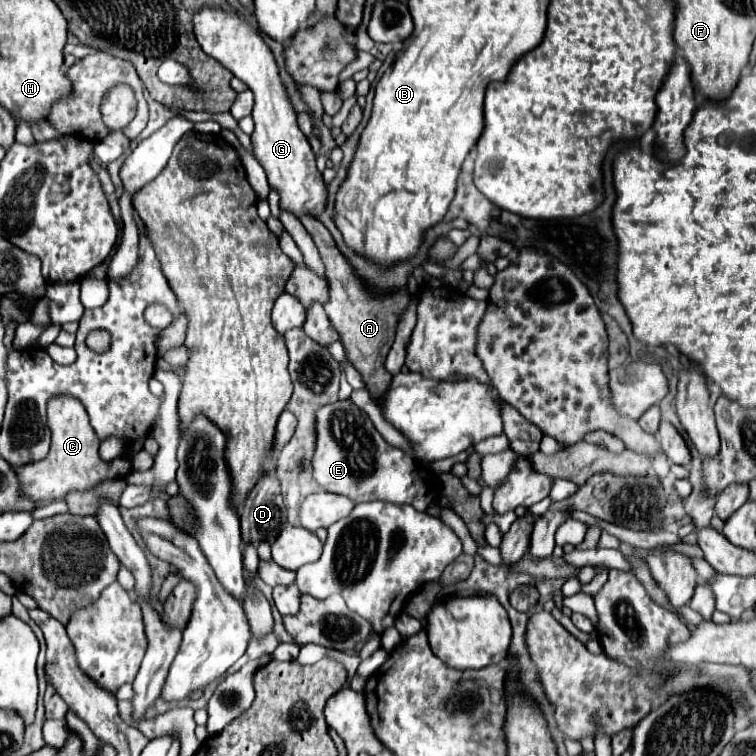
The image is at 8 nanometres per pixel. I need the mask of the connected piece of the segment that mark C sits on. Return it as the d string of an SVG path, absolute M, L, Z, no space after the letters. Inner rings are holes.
M58 396L48 402L48 426L52 430L52 446L46 458L38 462L24 464L16 468L22 492L30 496L34 502L42 504L48 500L62 500L68 492L84 492L96 488L100 482L108 478L126 478L132 472L132 464L126 456L114 458L112 462L104 462L98 454L100 440L96 432L90 428L88 414L84 406L72 396Z

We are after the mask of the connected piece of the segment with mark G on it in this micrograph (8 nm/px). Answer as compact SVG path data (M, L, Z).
M202 8L194 16L194 30L198 44L202 50L222 62L236 78L240 78L254 92L254 124L256 130L252 134L254 156L262 164L268 176L268 184L280 196L280 208L288 210L296 218L312 216L318 218L326 208L326 184L322 174L316 168L316 156L308 144L308 138L296 124L296 110L292 108L286 88L278 76L276 60L258 34L258 30L248 22L244 14L236 10L236 14L228 14L220 8Z

